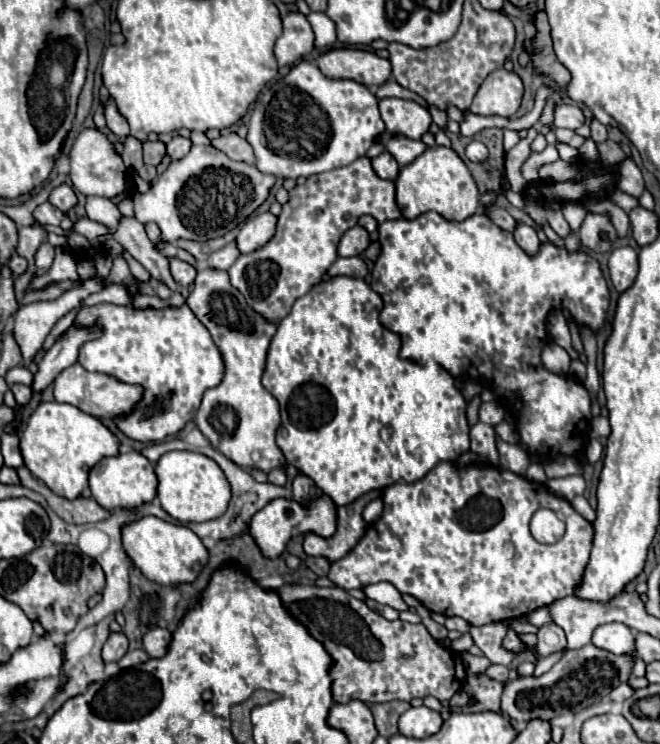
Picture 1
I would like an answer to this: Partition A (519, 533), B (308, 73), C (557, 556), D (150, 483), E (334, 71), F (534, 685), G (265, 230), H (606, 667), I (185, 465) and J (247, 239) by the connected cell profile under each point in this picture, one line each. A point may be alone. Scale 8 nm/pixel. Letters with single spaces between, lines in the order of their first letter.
A C
B
D
E
F H
G J
I

